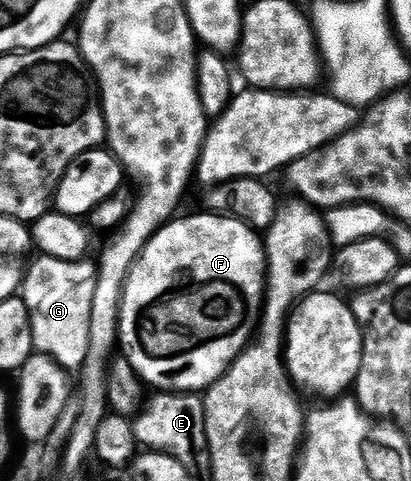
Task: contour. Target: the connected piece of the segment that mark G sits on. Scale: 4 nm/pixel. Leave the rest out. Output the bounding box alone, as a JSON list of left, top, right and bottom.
[22,255,97,370]

